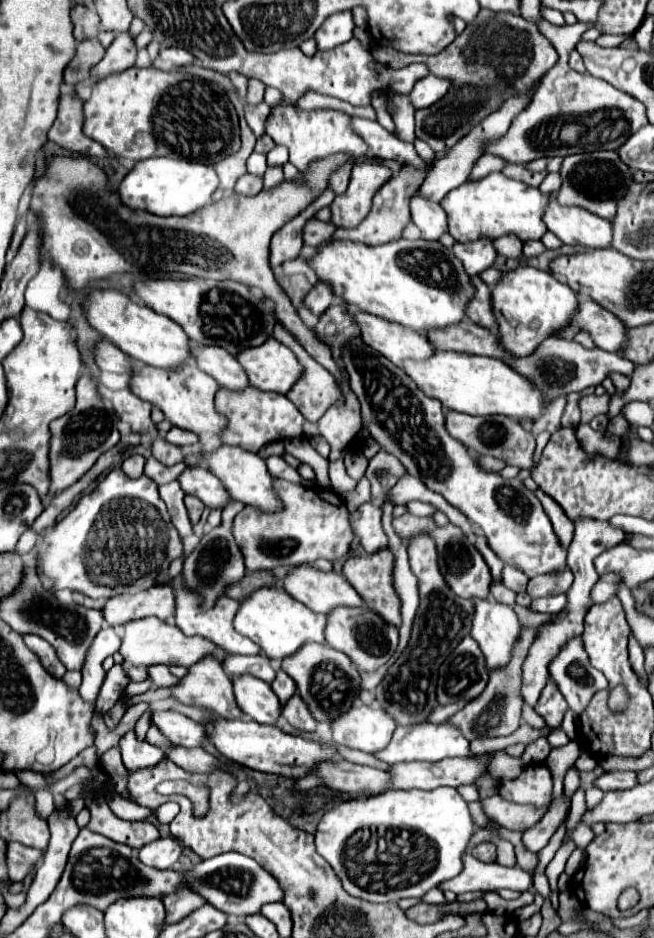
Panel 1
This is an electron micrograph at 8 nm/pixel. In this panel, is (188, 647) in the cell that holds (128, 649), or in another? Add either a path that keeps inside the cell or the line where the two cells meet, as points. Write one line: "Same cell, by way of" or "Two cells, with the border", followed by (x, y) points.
Same cell, by way of (158, 647)

